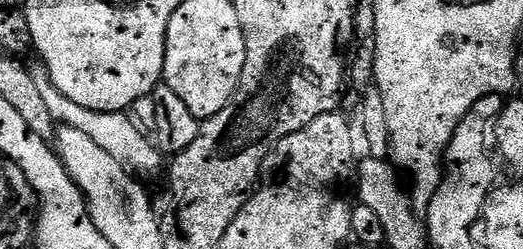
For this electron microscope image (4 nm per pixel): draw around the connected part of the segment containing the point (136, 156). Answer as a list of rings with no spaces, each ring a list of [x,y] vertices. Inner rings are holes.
[[[42,64],[31,67],[30,73],[34,85],[38,88],[38,93],[42,95],[44,103],[46,103],[46,108],[50,108],[50,116],[54,116],[60,126],[69,126],[76,128],[78,132],[86,132],[86,136],[90,136],[90,140],[94,140],[94,144],[98,144],[98,148],[110,152],[110,156],[114,156],[114,160],[118,160],[125,168],[137,175],[152,174],[159,168],[160,158],[162,159],[161,151],[149,139],[149,143],[144,139],[143,132],[128,119],[128,116],[123,113],[99,114],[74,104],[74,100],[62,96],[62,92],[58,92],[58,88],[54,88],[48,70]]]

